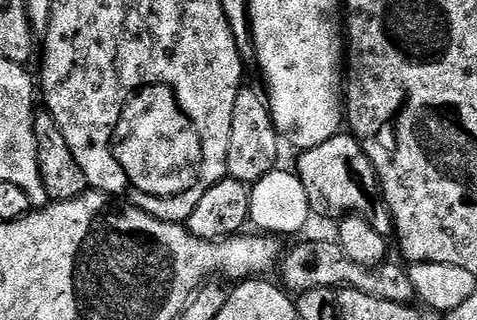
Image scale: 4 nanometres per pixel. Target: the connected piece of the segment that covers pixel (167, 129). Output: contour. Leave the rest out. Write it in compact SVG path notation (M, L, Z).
M138 82L134 88L130 88L122 100L122 104L116 110L116 122L112 126L112 132L108 136L108 154L112 158L112 162L116 162L118 168L118 182L124 182L122 190L120 190L120 198L125 192L134 192L134 186L140 186L144 190L148 190L148 198L150 198L150 190L158 190L156 194L164 194L164 196L172 196L178 198L178 190L186 188L188 182L192 182L192 170L196 170L196 174L200 174L200 178L206 182L211 188L216 186L216 182L220 182L216 172L206 172L208 166L198 166L198 164L206 164L206 152L204 152L204 142L202 136L196 128L196 122L192 118L192 112L188 112L178 96L178 88L156 88L150 90L150 82Z

